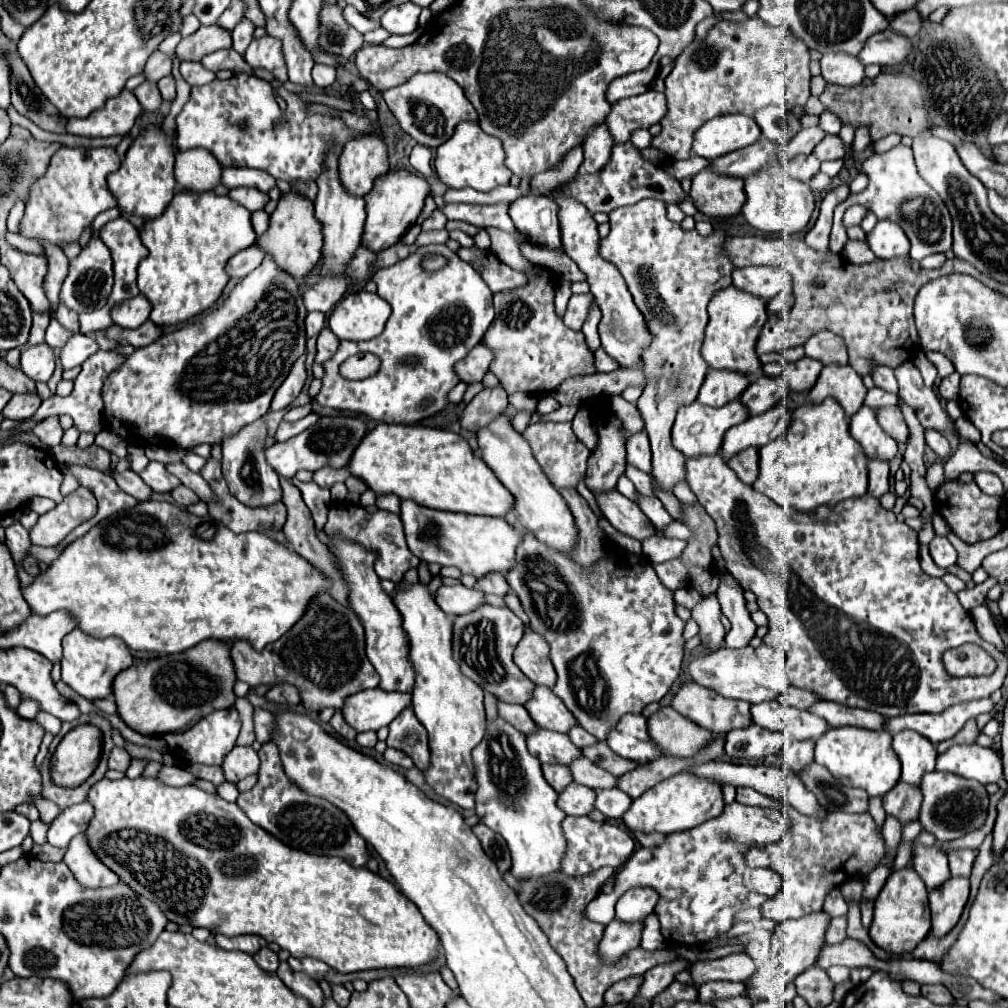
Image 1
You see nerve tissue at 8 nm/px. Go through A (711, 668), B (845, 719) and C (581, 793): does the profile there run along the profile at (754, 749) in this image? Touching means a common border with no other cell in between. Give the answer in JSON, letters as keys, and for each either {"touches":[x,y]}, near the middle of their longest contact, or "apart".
{"A":"apart","B":"apart","C":"apart"}

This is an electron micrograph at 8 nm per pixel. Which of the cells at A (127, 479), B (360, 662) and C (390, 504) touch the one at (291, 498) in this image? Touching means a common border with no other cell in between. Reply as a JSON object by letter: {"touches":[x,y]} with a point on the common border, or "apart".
{"A":"apart","B":{"touches":[335,599]},"C":"apart"}

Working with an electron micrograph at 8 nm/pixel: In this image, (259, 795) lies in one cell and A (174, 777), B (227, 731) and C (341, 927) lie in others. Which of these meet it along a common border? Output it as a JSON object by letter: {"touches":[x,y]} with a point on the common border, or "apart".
{"A":"apart","B":"apart","C":{"touches":[293,847]}}

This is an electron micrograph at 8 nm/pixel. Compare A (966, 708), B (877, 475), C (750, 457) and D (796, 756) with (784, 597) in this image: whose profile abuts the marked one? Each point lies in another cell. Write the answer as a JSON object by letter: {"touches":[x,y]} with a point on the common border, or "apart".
{"A":{"touches":[939,711]},"B":{"touches":[872,496]},"C":{"touches":[736,474]},"D":"apart"}

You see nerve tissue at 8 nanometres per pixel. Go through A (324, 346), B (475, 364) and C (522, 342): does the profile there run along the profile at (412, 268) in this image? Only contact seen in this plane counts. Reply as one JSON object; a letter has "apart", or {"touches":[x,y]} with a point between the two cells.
{"A":{"touches":[333,355]},"B":{"touches":[461,359]},"C":{"touches":[493,317]}}

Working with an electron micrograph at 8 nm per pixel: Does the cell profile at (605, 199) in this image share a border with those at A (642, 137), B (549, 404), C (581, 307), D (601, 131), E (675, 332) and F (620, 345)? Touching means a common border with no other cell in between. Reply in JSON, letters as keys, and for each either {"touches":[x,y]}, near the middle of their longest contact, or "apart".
{"A":{"touches":[635,145]},"B":"apart","C":"apart","D":{"touches":[603,165]},"E":{"touches":[638,202]},"F":{"touches":[576,201]}}

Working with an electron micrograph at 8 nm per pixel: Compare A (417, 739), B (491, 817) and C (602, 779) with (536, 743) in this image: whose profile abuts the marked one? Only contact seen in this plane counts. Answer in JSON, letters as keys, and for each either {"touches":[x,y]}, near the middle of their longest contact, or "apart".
{"A":"apart","B":{"touches":[530,752]},"C":{"touches":[574,759]}}

